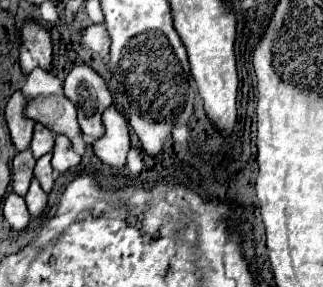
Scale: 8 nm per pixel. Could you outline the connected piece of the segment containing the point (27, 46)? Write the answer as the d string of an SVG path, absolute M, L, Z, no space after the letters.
M26 19L20 29L20 67L24 73L30 73L34 67L50 69L52 61L52 39L50 33L36 21Z

